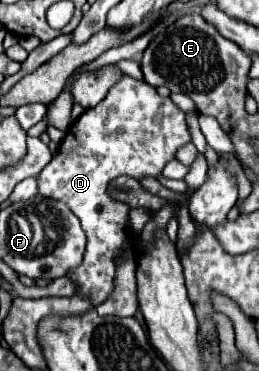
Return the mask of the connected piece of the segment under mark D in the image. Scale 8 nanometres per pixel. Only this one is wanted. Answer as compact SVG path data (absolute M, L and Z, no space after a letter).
M123 76L109 94L95 106L85 110L69 128L57 156L39 172L39 194L63 200L81 220L87 234L87 252L83 264L67 276L77 284L77 292L101 304L113 292L115 258L123 252L129 238L129 206L115 202L107 194L107 184L127 174L131 178L157 178L163 166L175 158L175 152L191 142L185 112L171 98L157 94L147 82Z

